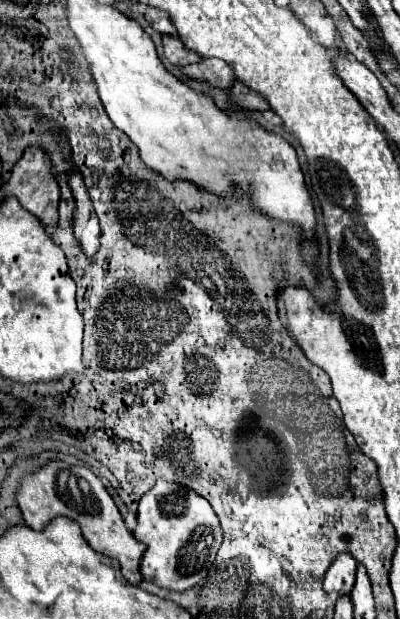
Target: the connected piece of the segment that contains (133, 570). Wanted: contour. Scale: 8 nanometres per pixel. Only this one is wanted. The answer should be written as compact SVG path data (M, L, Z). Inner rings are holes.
M59 460L47 462L39 472L25 476L17 492L17 504L23 512L25 524L33 530L43 530L57 516L67 516L75 520L81 526L83 536L93 546L93 550L117 558L121 562L123 578L129 584L139 584L143 580L139 572L139 564L145 552L145 544L137 542L137 538L133 538L133 532L127 530L113 498L107 494L101 480L89 468L71 466Z

